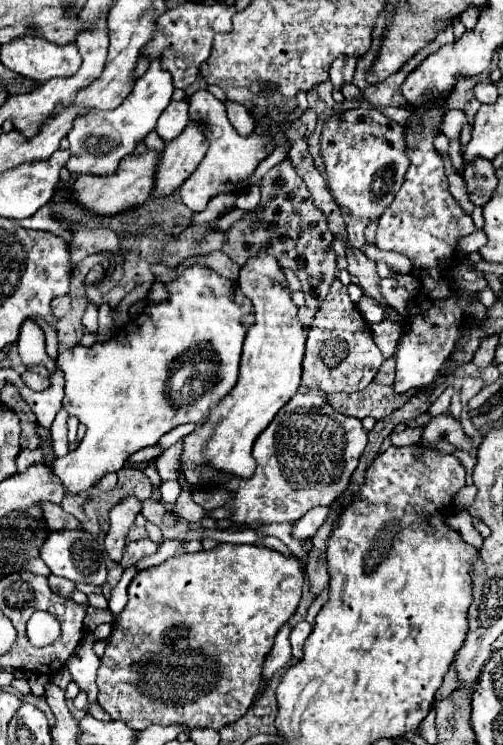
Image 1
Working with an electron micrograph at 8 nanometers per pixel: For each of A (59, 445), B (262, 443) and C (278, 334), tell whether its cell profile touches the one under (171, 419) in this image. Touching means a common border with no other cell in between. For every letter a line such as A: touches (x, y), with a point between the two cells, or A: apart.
A: touches (65, 410)
B: apart
C: touches (235, 383)

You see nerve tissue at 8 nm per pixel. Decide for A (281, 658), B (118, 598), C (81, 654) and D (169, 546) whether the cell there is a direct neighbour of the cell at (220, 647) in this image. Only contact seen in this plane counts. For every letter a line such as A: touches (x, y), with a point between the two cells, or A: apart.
A: touches (269, 653)
B: touches (126, 597)
C: touches (96, 678)
D: touches (158, 564)

